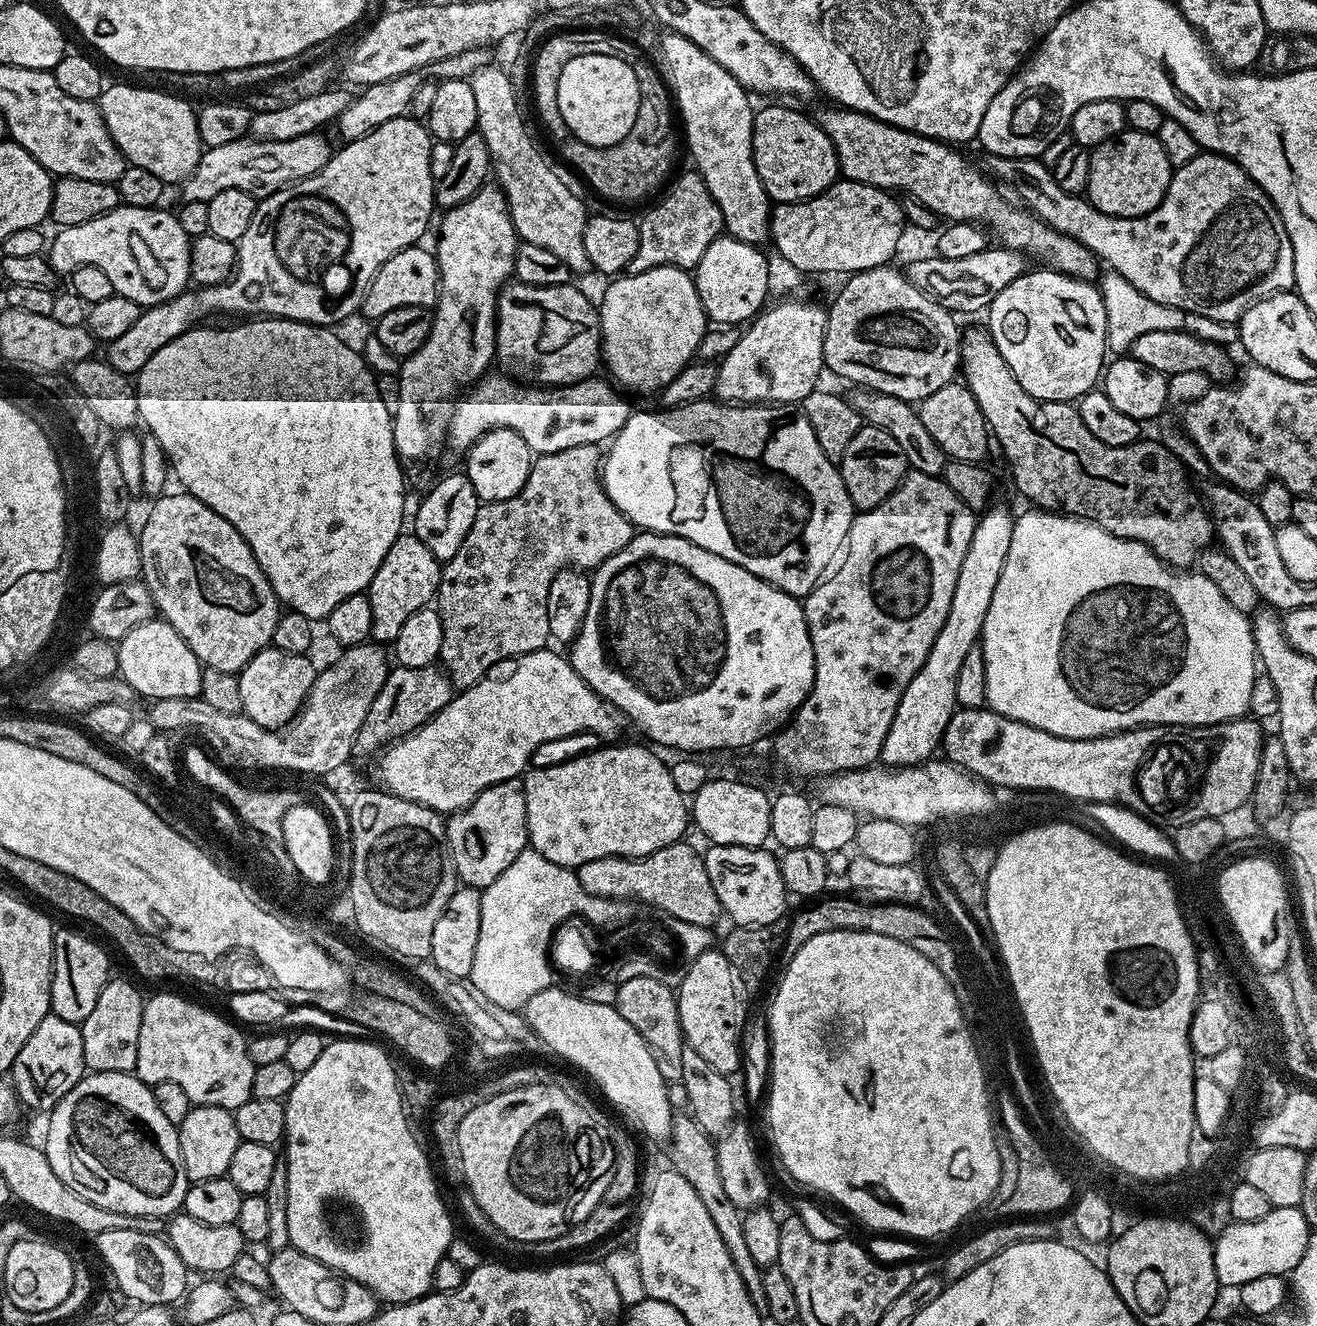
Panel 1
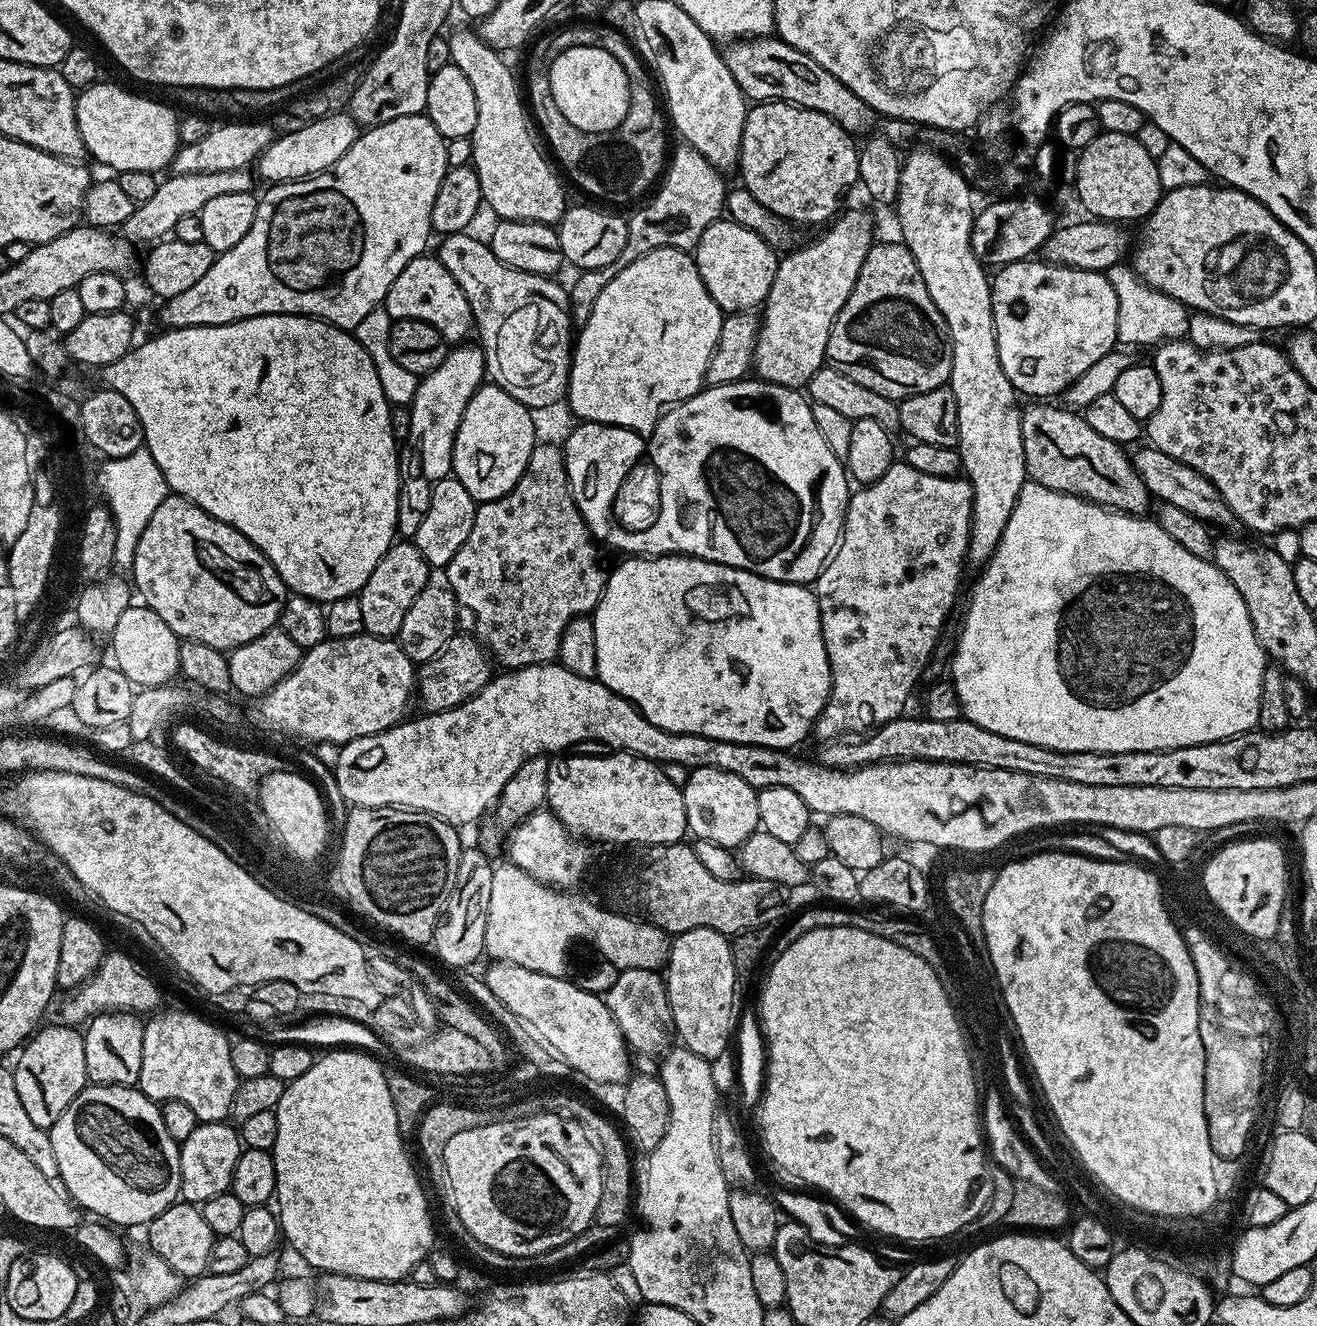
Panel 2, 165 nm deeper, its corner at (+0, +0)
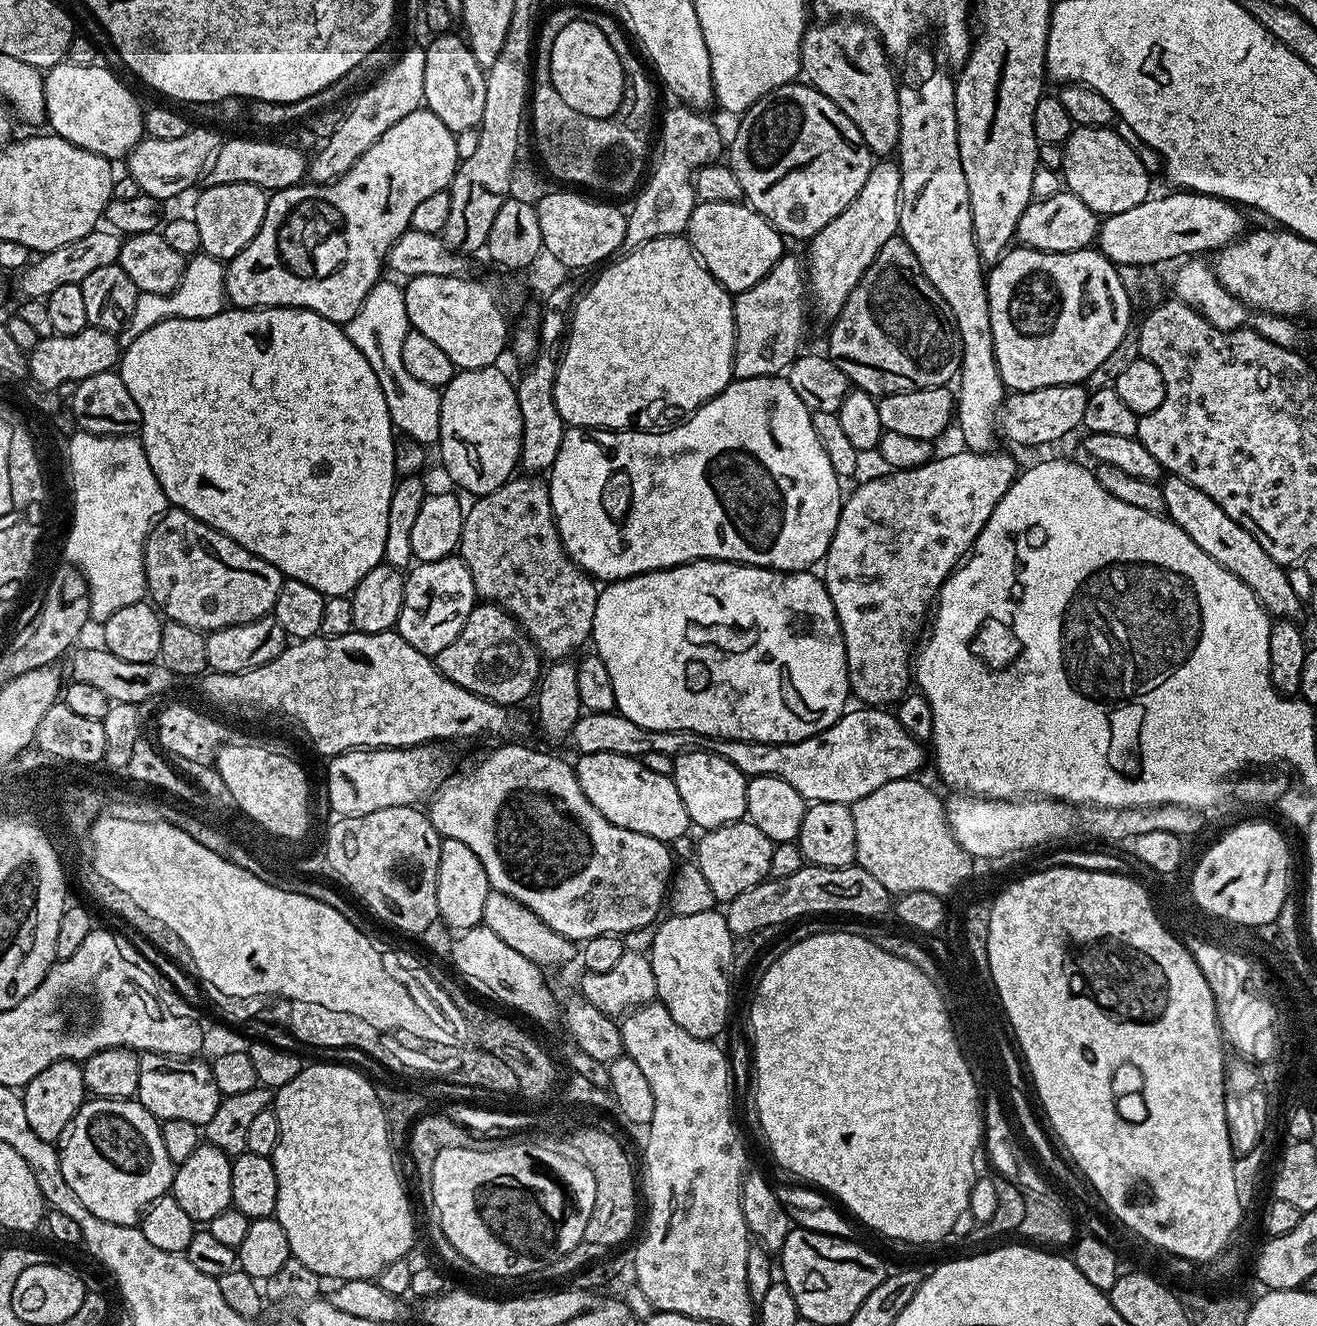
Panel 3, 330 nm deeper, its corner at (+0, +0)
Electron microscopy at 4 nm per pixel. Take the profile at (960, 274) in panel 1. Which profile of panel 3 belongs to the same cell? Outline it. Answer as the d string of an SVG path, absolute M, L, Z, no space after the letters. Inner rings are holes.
M1172 190L1169 196L1155 196L1131 210L1122 210L1122 214L1101 219L1098 251L1113 264L1145 266L1208 254L1204 252L1215 254L1245 235L1245 213L1231 200L1187 190Z

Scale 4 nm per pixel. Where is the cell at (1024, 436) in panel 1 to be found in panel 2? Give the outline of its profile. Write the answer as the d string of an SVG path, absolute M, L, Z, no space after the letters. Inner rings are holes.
M1032 402L1020 413L1022 422L1022 450L1026 454L1026 470L1028 480L1034 484L1041 484L1055 492L1065 492L1071 496L1081 496L1094 504L1102 504L1106 508L1129 514L1147 513L1150 497L1148 490L1138 470L1134 470L1132 457L1121 445L1110 442L1110 438L1102 438L1090 430L1083 415L1069 410L1067 407L1055 408L1052 402Z

